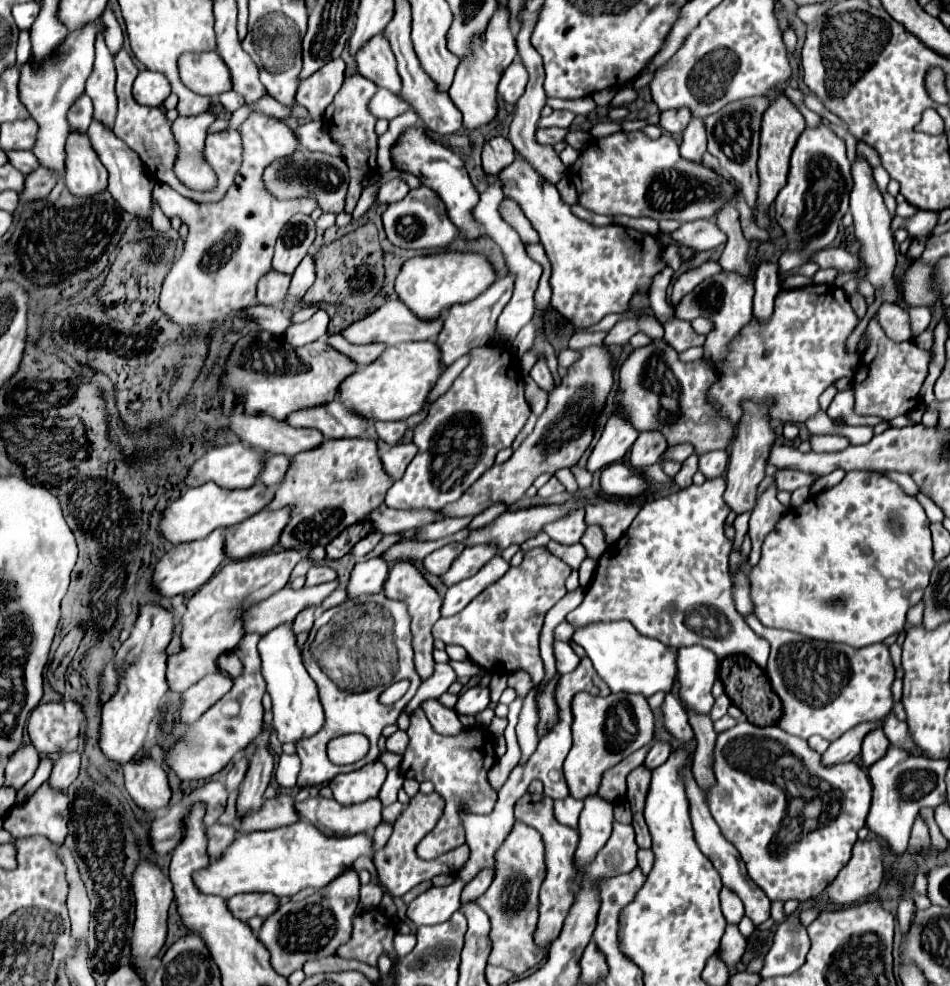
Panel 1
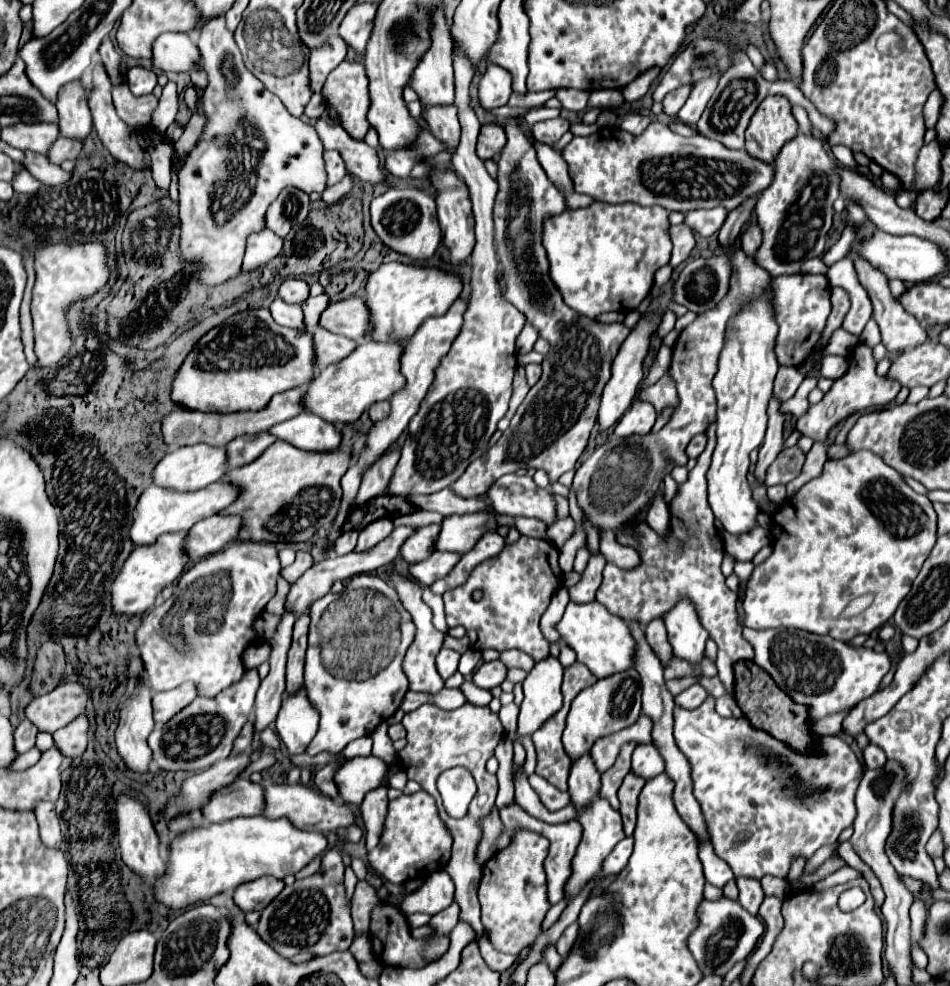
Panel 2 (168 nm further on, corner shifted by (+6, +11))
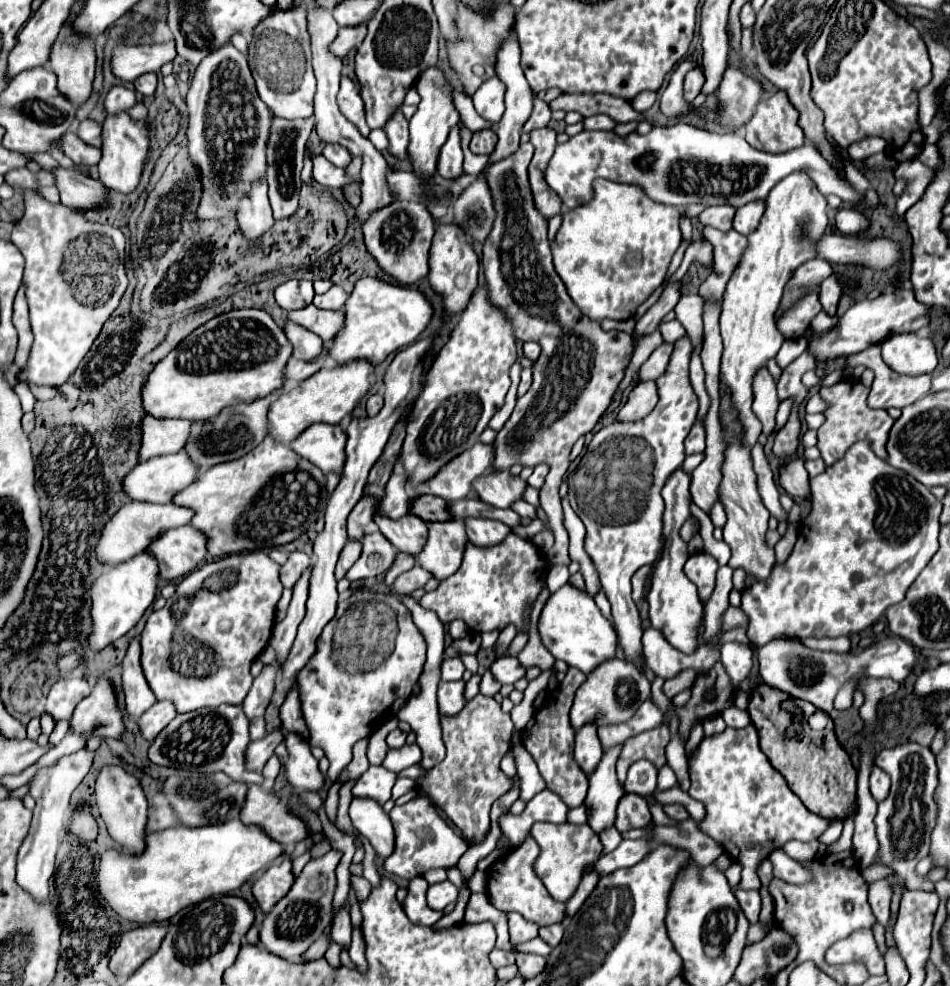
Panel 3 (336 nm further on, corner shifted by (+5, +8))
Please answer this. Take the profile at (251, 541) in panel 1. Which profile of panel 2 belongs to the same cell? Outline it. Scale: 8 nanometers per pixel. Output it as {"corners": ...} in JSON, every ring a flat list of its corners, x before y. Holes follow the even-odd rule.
{"corners":[[213,515,199,521,187,541,187,555,191,561,199,561,207,555,213,555,225,549,239,537,243,519,239,515]]}

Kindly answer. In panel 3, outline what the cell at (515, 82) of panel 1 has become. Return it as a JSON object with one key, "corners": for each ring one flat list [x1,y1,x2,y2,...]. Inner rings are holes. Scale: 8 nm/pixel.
{"corners":[[500,78,486,80,472,96,476,112,490,124,498,124,504,114,504,84]]}

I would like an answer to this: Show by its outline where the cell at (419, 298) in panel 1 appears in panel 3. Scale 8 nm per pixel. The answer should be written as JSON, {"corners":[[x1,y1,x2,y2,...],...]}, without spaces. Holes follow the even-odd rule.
{"corners":[[362,278,356,282,350,298,344,304,344,328,328,346,328,356,336,364,352,360,368,360,374,366,388,354,412,344,432,318,432,306,422,292,402,288,378,278]]}

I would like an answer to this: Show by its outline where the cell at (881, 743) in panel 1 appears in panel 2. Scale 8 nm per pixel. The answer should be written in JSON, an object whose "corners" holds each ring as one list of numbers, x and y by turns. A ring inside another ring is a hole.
{"corners":[[869,743,865,749,863,749,863,759,865,759,865,765,871,769,877,769,877,767,883,767,885,765,885,761,887,761,887,757,885,757,885,753,883,751,879,751,877,749,877,745,873,745,873,743]]}

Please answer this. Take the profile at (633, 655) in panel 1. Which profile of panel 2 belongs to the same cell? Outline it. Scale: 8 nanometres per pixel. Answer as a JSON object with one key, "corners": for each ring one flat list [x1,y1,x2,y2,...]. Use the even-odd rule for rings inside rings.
{"corners":[[599,601,583,605,569,603,563,619,557,625,557,631,561,633,563,641,575,649,577,661,587,665,599,679,633,669,635,665,635,637,631,635,629,623,609,613,605,605,599,605]]}

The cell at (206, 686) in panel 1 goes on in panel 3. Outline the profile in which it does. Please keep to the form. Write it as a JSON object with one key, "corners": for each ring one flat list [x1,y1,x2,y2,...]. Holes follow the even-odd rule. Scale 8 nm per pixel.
{"corners":[[156,702,152,708,148,708,148,712,144,712,144,716,140,716,138,726,140,726,140,734,144,740,152,742,160,730,164,730,168,726,168,722,176,716,176,710,170,702]]}

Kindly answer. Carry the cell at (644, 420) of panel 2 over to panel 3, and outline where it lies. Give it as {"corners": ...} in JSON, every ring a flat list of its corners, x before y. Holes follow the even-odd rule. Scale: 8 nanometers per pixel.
{"corners":[[654,380,638,382,628,394,628,402,620,408,618,420,642,420,658,402,658,388]]}

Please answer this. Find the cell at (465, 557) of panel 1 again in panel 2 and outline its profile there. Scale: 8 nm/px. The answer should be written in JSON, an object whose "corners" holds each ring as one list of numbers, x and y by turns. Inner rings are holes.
{"corners":[[431,553,425,561,421,563,415,563,409,567,411,571,411,577,415,577,421,585,431,585,435,583,437,579,445,577,459,561,459,553]]}

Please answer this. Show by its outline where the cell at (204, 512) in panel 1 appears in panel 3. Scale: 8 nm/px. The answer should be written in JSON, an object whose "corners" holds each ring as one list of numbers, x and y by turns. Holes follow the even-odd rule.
{"corners":[[128,502,116,512,102,528,98,544,96,544,96,558,104,566,116,566,132,556,138,556,148,548,150,542,154,542,162,532,170,528,178,528,188,524,192,518,190,508,182,508,176,504,148,504,148,502]]}

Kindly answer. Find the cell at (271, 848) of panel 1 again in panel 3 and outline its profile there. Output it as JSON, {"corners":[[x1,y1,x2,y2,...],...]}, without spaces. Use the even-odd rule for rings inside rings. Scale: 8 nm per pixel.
{"corners":[[238,818,228,820,224,824,212,824,200,828,188,828,188,826,166,828,164,832,146,834,144,844,146,848,142,854,122,854,114,848,106,850,100,856,98,868,94,872,94,888,100,900,108,908,112,908,120,918,138,924,152,924,152,922,160,924,186,906,198,904,210,896,222,896,234,892,260,868,276,862,278,856,284,852,282,844,274,842,256,826,244,826]]}

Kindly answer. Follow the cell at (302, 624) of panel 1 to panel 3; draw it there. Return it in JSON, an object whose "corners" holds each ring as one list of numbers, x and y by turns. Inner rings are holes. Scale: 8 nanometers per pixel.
{"corners":[[292,688,280,708,280,718,282,718,282,726,288,732,296,732,298,736,304,736,304,740,308,740,308,726,304,724,302,718,302,710,300,710,300,700,298,700,298,690]]}

